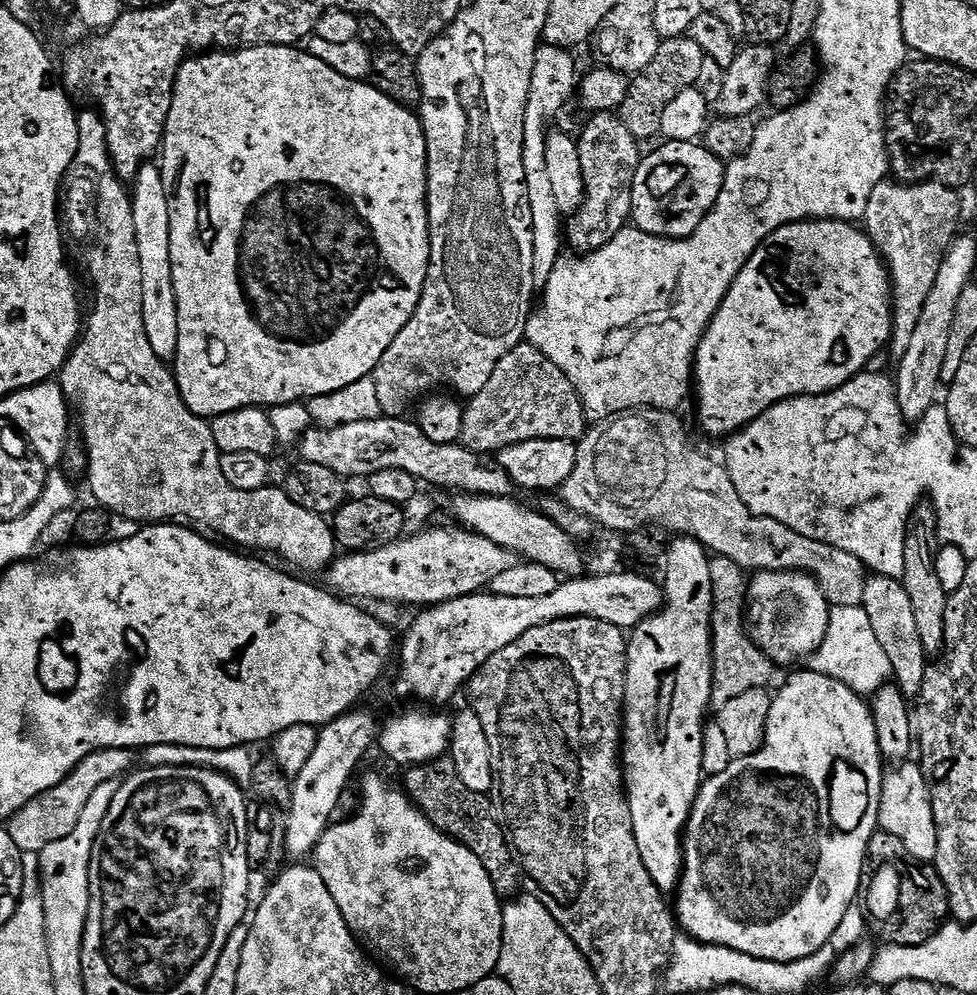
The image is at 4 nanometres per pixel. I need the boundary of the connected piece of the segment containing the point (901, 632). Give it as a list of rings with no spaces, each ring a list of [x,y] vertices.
[[[869,575],[864,585],[862,606],[866,614],[870,614],[870,622],[882,626],[879,629],[880,641],[882,646],[886,646],[886,654],[890,654],[892,674],[899,687],[920,689],[926,671],[926,653],[922,638],[918,638],[918,626],[914,626],[914,606],[910,604],[910,594],[906,594],[903,583],[896,576]]]

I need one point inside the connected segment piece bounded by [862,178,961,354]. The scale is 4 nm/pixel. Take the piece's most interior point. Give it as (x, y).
(912, 224)

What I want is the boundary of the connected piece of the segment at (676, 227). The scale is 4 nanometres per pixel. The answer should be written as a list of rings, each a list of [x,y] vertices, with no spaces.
[[[672,141],[662,143],[657,152],[641,159],[636,167],[632,183],[631,223],[651,236],[667,236],[670,240],[686,240],[695,234],[698,226],[708,217],[709,210],[715,206],[716,199],[724,185],[725,161],[720,160],[703,143]]]

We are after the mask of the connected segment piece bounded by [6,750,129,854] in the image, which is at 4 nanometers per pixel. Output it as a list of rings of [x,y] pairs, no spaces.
[[[122,750],[94,752],[91,756],[87,756],[58,786],[35,796],[25,808],[18,810],[6,822],[7,832],[14,840],[14,845],[20,848],[21,853],[38,854],[46,846],[66,838],[66,834],[74,830],[74,826],[82,817],[82,810],[90,801],[90,794],[94,794],[98,786],[115,781],[121,774],[129,771],[126,756],[127,753]]]

